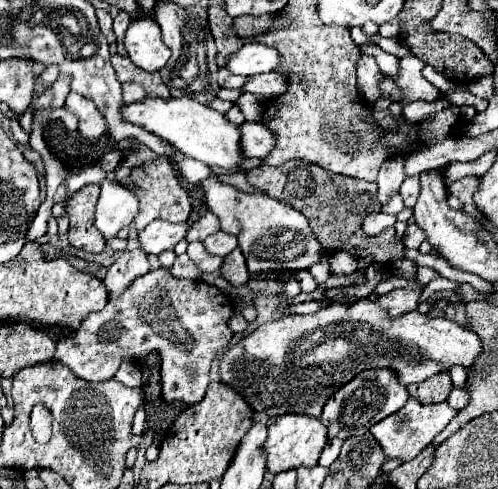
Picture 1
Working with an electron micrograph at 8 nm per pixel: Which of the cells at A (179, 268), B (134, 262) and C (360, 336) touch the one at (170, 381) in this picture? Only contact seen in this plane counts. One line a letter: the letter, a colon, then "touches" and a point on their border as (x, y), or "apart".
A: touches (181, 278)
B: touches (129, 285)
C: touches (225, 349)

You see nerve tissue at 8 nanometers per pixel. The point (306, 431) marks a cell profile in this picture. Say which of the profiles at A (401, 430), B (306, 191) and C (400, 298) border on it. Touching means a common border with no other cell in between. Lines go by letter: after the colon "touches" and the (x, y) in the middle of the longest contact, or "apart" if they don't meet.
A: apart
B: apart
C: apart

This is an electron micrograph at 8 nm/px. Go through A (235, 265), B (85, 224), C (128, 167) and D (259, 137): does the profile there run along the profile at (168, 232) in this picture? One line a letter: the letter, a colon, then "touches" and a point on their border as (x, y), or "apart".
A: apart
B: apart
C: touches (161, 219)
D: apart

